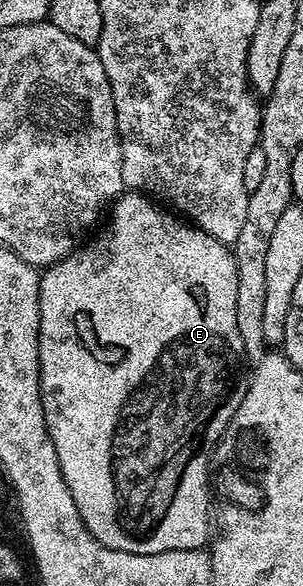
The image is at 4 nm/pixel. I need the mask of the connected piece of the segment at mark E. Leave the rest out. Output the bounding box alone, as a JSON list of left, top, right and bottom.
[39,190,247,555]

